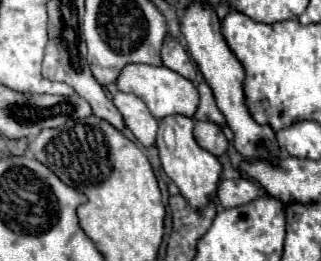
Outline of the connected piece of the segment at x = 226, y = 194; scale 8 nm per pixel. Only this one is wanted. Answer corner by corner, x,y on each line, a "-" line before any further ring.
238,178
238,180
222,180
220,188
218,188
218,200
222,204
222,208
236,208
236,206
244,206
260,196
264,196
266,192
252,180
248,178

